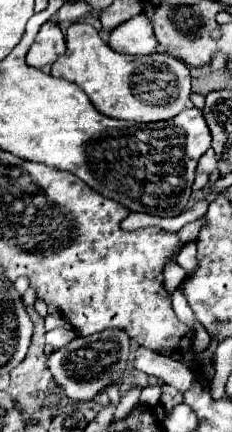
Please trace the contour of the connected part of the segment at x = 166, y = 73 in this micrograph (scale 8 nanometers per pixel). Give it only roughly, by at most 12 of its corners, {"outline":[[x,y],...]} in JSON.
{"outline":[[74,22],[52,74],[108,118],[158,122],[194,106],[188,66],[118,54]]}

